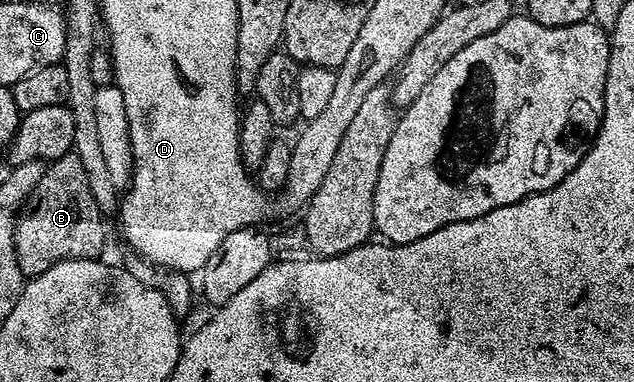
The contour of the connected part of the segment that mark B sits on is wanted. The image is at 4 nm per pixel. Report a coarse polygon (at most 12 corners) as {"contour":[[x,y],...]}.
{"contour":[[76,153],[47,167],[16,227],[26,276],[103,255]]}

